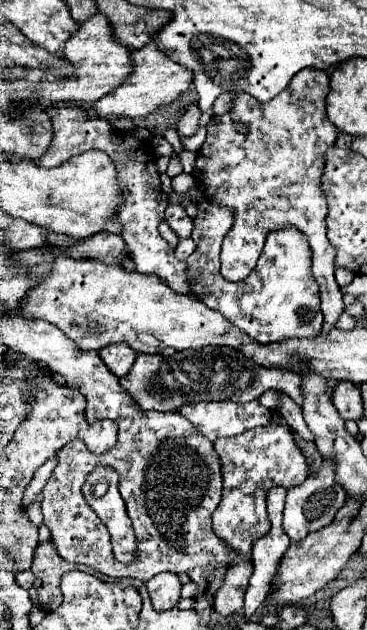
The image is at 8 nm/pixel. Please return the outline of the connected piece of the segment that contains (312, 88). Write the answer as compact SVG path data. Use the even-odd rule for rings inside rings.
M300 70L292 78L292 82L272 100L258 102L250 94L240 92L234 100L234 110L224 116L212 116L206 124L206 142L196 154L194 164L194 178L204 186L204 196L218 206L226 206L234 212L234 226L224 238L222 244L222 276L230 282L240 282L255 268L260 252L264 248L266 234L270 230L280 230L286 226L296 226L300 232L308 236L312 248L312 272L316 282L320 284L320 298L322 298L322 334L328 334L334 324L338 322L340 314L344 312L342 292L334 280L334 248L326 238L326 196L320 190L320 178L324 170L324 154L336 142L338 128L326 118L324 100L330 90L330 76L324 70ZM240 120L250 126L248 134L240 134L234 130L234 122Z

